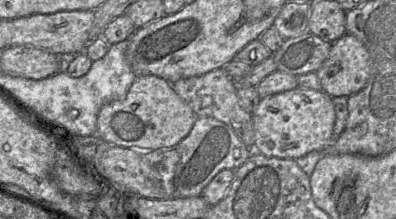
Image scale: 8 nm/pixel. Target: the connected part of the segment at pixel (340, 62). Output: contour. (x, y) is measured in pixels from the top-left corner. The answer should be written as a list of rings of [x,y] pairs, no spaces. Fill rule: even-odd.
[[[346,33],[332,43],[326,60],[316,73],[322,90],[330,97],[349,97],[368,82],[369,53],[357,37]]]

